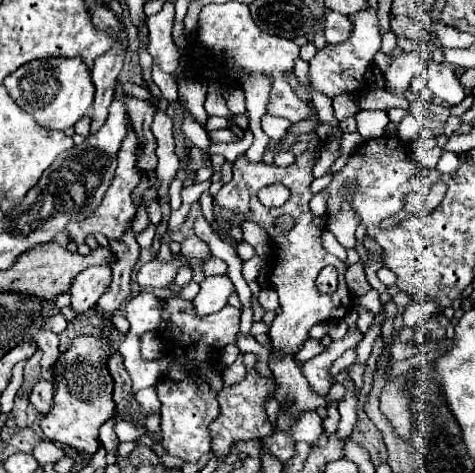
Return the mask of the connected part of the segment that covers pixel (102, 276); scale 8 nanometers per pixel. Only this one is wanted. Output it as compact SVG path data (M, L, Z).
M101 265L101 267L89 267L85 271L81 271L69 293L71 293L71 309L81 315L85 313L87 309L95 307L99 297L107 291L111 283L111 269L107 265Z

